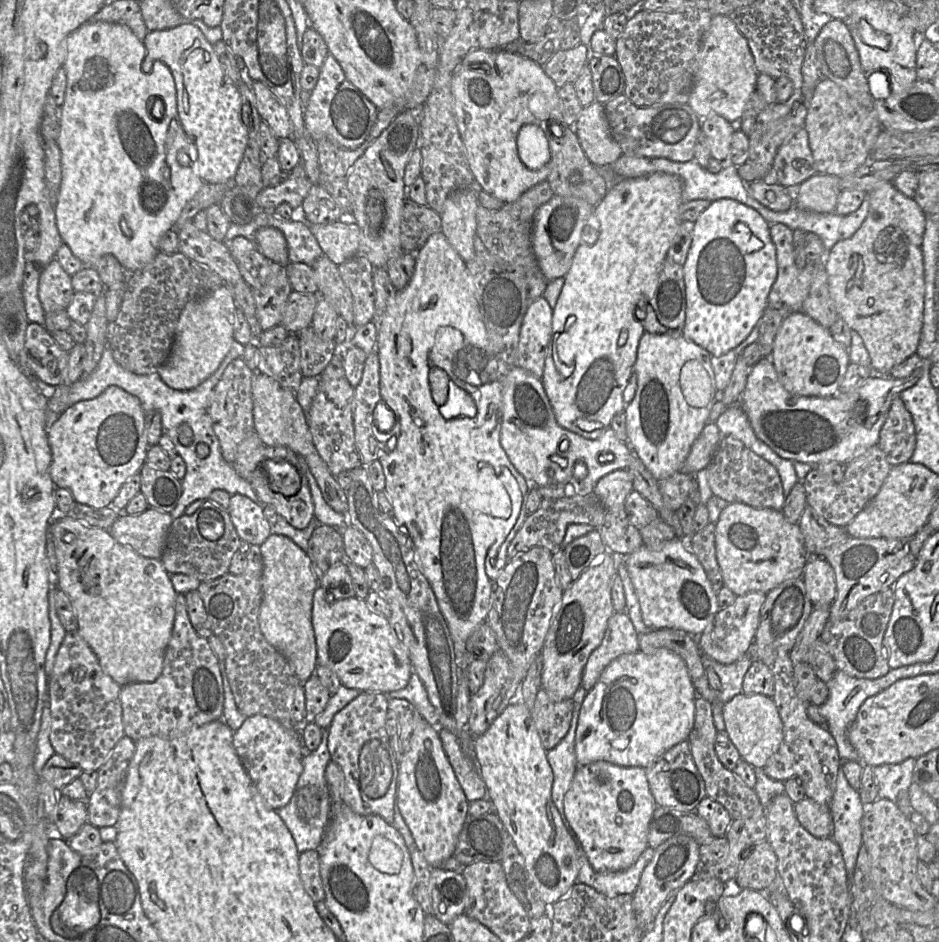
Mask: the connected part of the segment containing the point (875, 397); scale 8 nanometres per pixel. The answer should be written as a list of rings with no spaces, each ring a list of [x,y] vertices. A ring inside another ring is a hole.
[[[763,357],[751,369],[745,389],[738,405],[745,412],[756,437],[768,445],[778,456],[793,462],[811,464],[838,462],[846,464],[862,454],[866,449],[877,445],[880,430],[885,423],[894,398],[913,386],[922,376],[921,360],[913,372],[905,378],[893,378],[885,374],[875,374],[860,387],[850,393],[836,393],[831,397],[808,397],[794,395],[781,384],[770,357]]]

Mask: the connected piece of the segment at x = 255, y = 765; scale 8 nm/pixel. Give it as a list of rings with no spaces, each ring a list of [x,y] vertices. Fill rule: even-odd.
[[[257,714],[247,717],[233,733],[232,745],[265,804],[275,811],[286,806],[303,772],[303,757],[307,753],[300,732],[289,730],[277,720]]]

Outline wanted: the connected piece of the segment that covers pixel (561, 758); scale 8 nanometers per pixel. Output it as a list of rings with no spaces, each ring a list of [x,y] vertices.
[[[579,687],[574,697],[572,698],[574,701],[574,709],[573,709],[571,725],[567,734],[553,749],[546,752],[547,761],[553,772],[553,785],[551,789],[551,799],[552,799],[553,804],[558,810],[562,823],[564,824],[564,827],[566,828],[567,832],[570,835],[571,833],[566,826],[569,823],[564,813],[564,796],[571,786],[576,769],[578,767],[578,763],[577,763],[576,755],[575,755],[575,736],[576,736],[576,728],[577,728],[577,726],[575,726],[575,723],[577,721],[582,703],[584,701],[585,691],[586,691],[585,689],[583,689],[582,687]]]

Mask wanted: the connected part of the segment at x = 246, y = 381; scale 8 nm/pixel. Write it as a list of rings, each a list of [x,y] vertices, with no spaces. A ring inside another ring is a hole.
[[[242,358],[234,359],[228,364],[210,395],[208,413],[219,440],[222,456],[230,464],[236,459],[239,444],[255,432],[252,399],[254,374],[255,371],[248,368]]]

